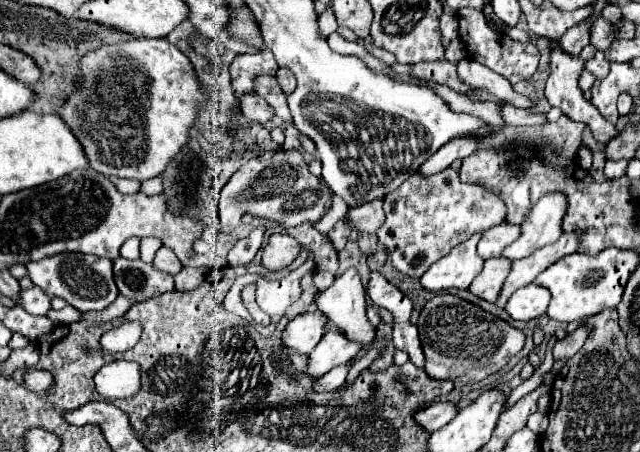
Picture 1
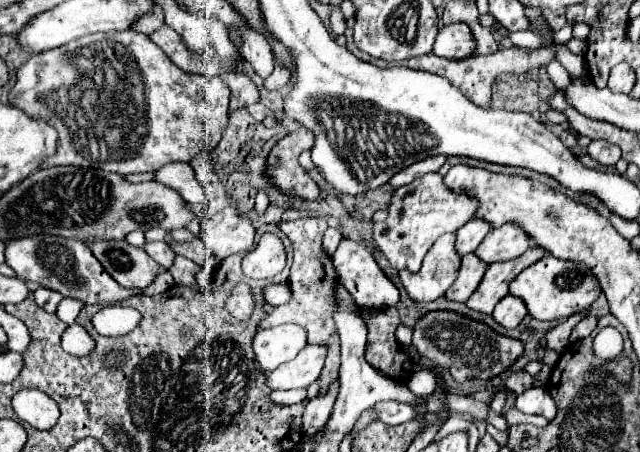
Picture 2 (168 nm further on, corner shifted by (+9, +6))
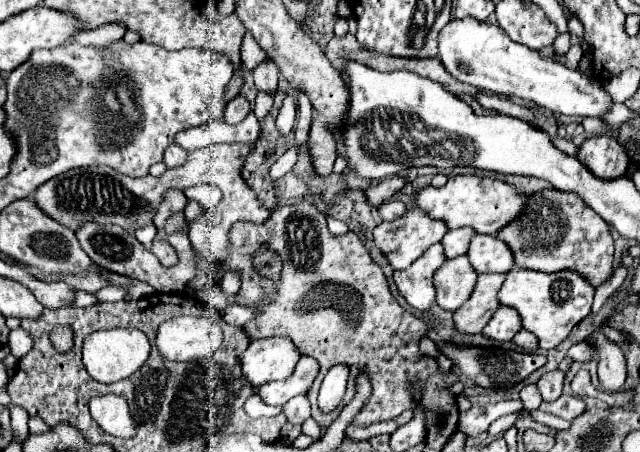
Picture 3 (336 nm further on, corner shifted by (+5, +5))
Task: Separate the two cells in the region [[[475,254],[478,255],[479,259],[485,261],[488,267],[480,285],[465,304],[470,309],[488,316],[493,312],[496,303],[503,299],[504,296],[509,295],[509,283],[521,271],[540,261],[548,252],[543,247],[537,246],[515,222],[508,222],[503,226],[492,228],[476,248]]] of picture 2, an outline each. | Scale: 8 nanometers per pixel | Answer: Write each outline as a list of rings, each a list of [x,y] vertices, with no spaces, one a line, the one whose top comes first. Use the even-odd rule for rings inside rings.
[[[508,222],[492,230],[476,248],[475,254],[487,264],[519,257],[531,247],[533,240],[515,222]]]
[[[531,244],[522,255],[514,259],[488,264],[484,278],[468,301],[467,307],[481,314],[491,315],[496,303],[509,295],[509,283],[513,281],[521,271],[537,263],[548,254],[543,247]]]

